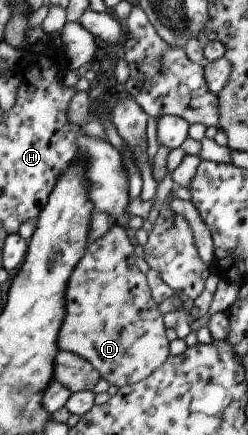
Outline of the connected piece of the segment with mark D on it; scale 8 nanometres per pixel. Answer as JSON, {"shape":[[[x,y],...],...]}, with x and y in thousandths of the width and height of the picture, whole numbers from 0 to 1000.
{"shape":[[[468,513],[399,554],[359,554],[335,591],[294,614],[262,651],[262,722],[230,761],[230,802],[294,811],[347,828],[440,885],[500,890],[585,871],[685,818],[665,747],[609,687],[589,632],[544,609],[540,559]]]}

